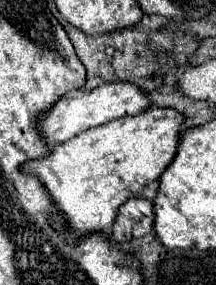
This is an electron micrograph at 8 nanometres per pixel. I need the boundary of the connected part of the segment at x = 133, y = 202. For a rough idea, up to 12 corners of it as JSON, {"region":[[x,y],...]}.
{"region":[[127,199],[111,229],[115,243],[153,229],[153,203]]}

